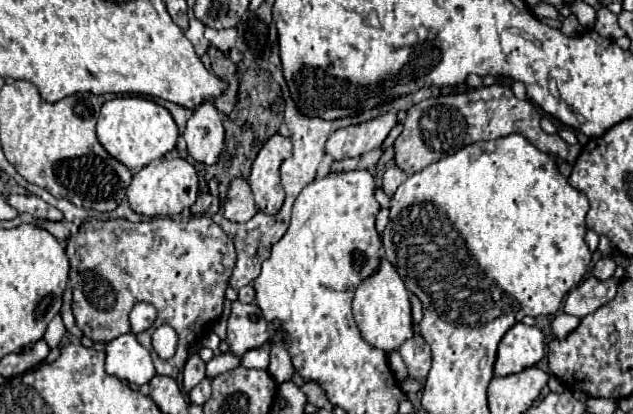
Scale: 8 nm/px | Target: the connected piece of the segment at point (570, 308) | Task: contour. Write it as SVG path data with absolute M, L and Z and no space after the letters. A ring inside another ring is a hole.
M595 277L585 279L579 287L569 291L569 301L565 301L563 311L579 319L595 313L599 307L607 305L617 293L617 279L597 281Z

